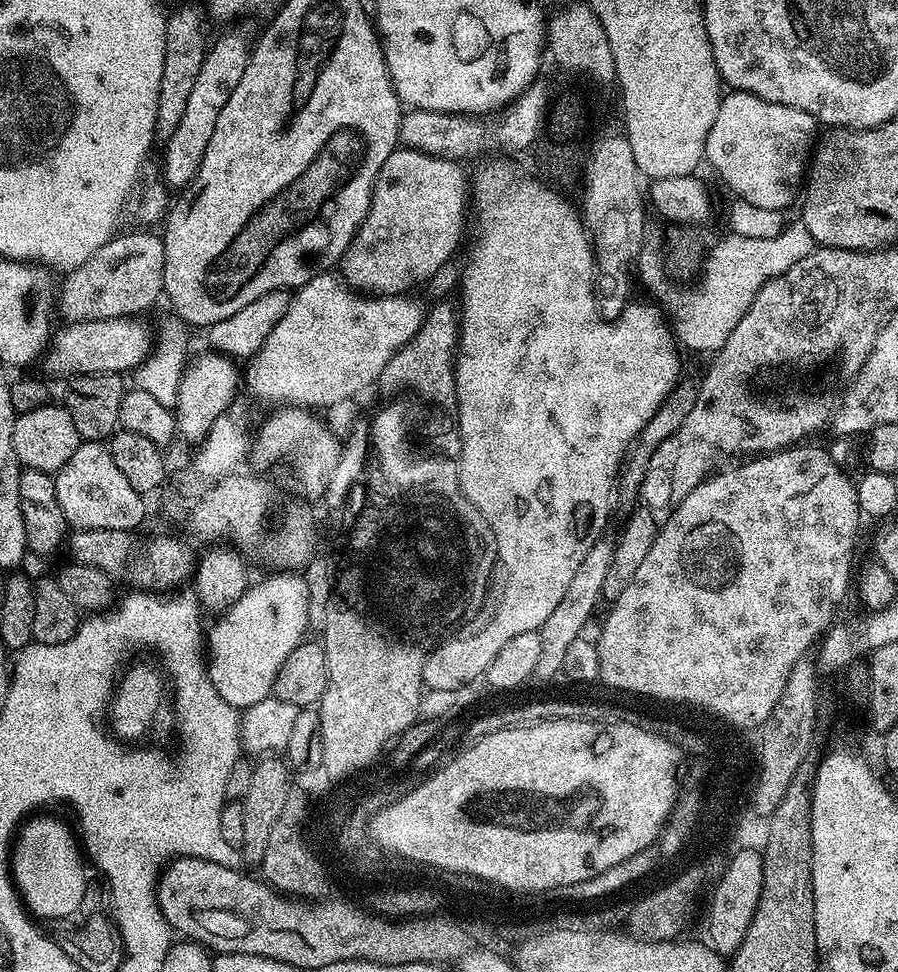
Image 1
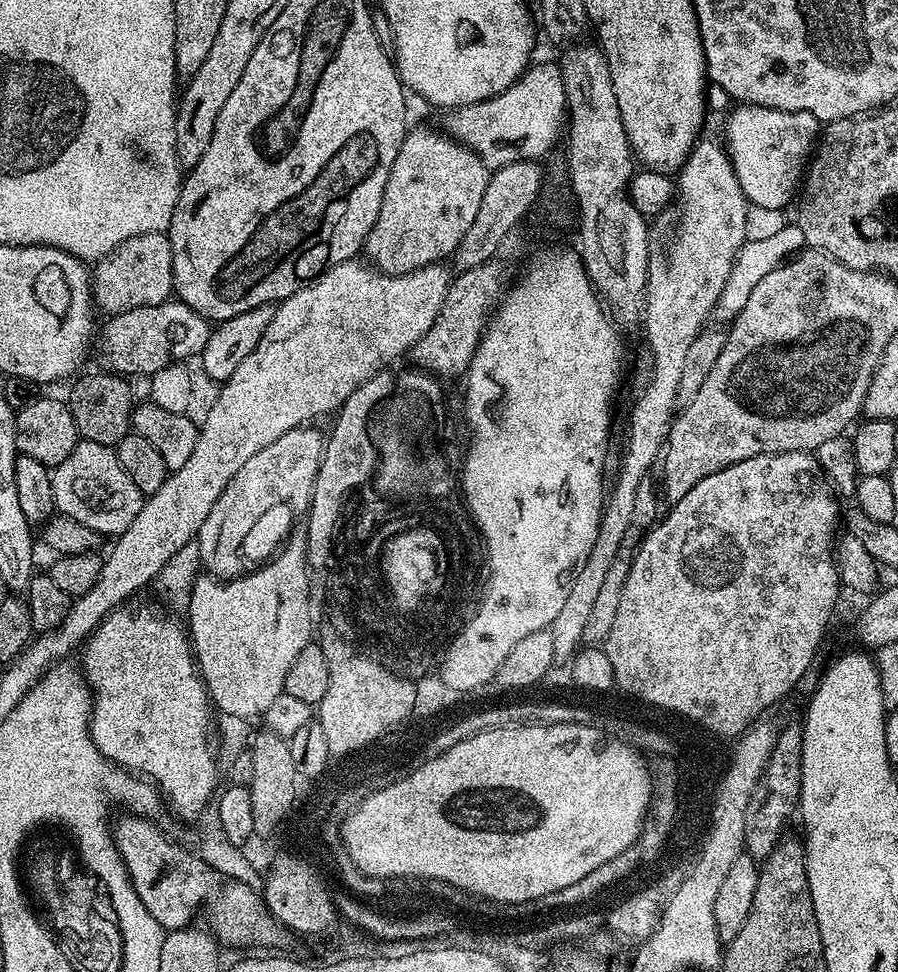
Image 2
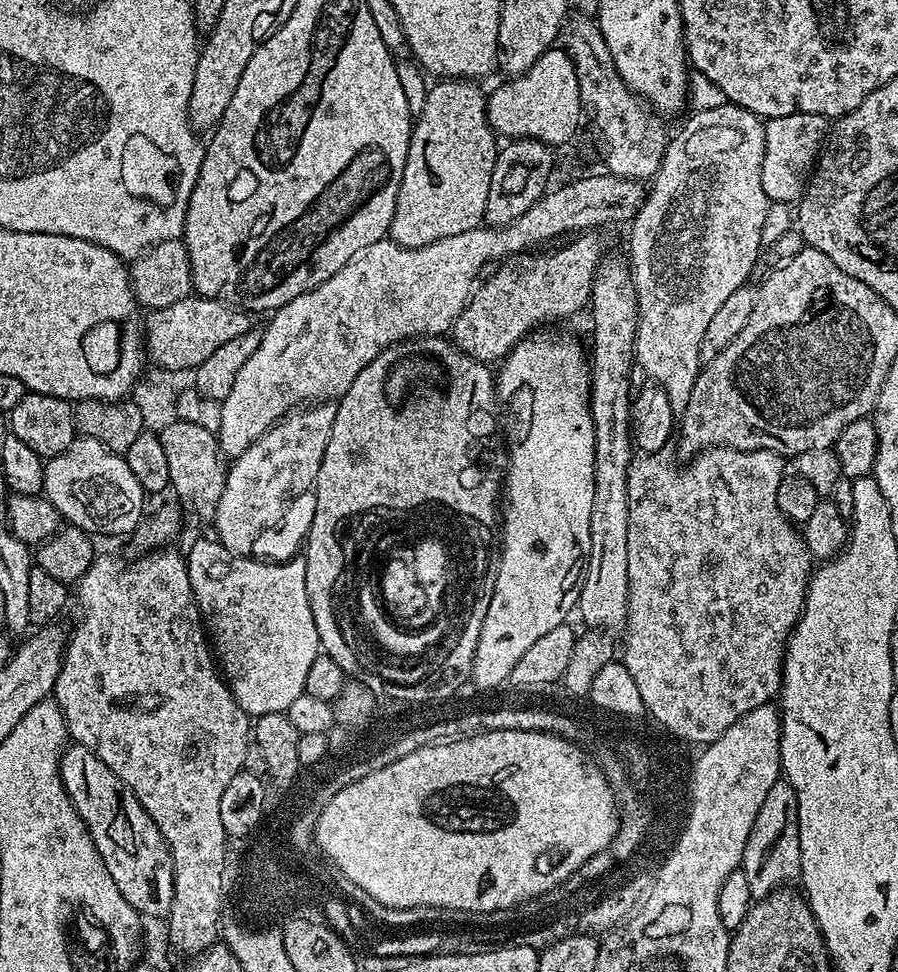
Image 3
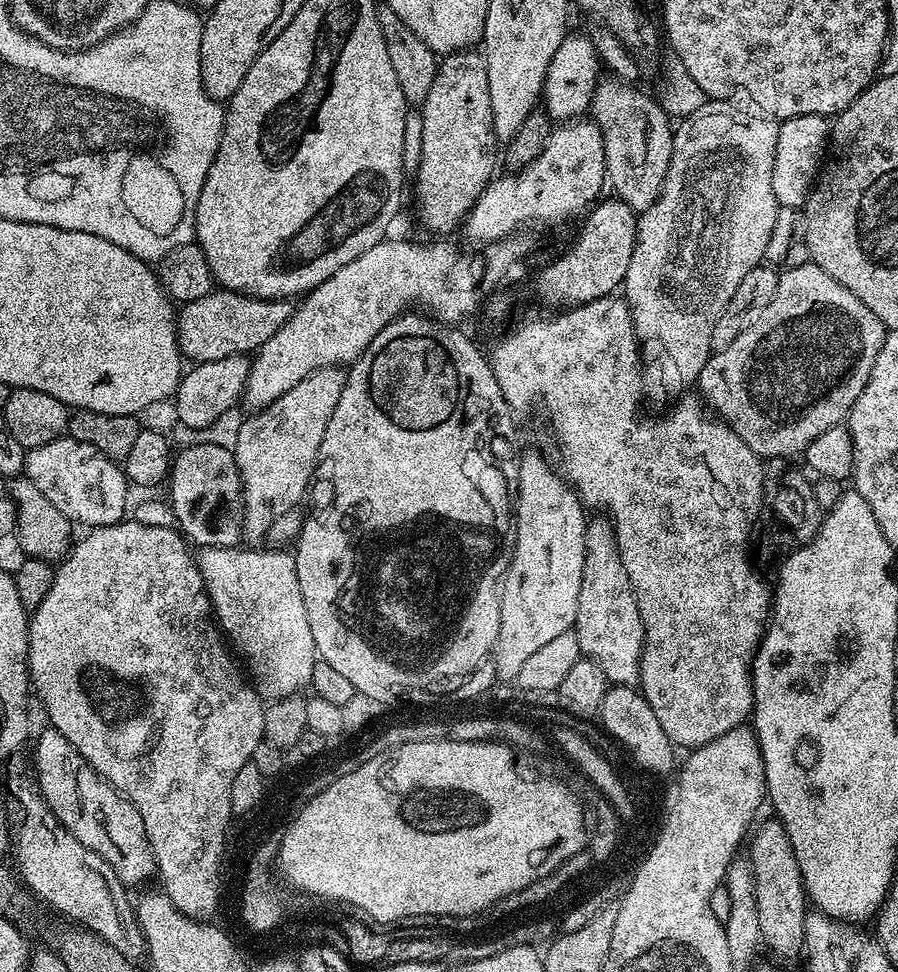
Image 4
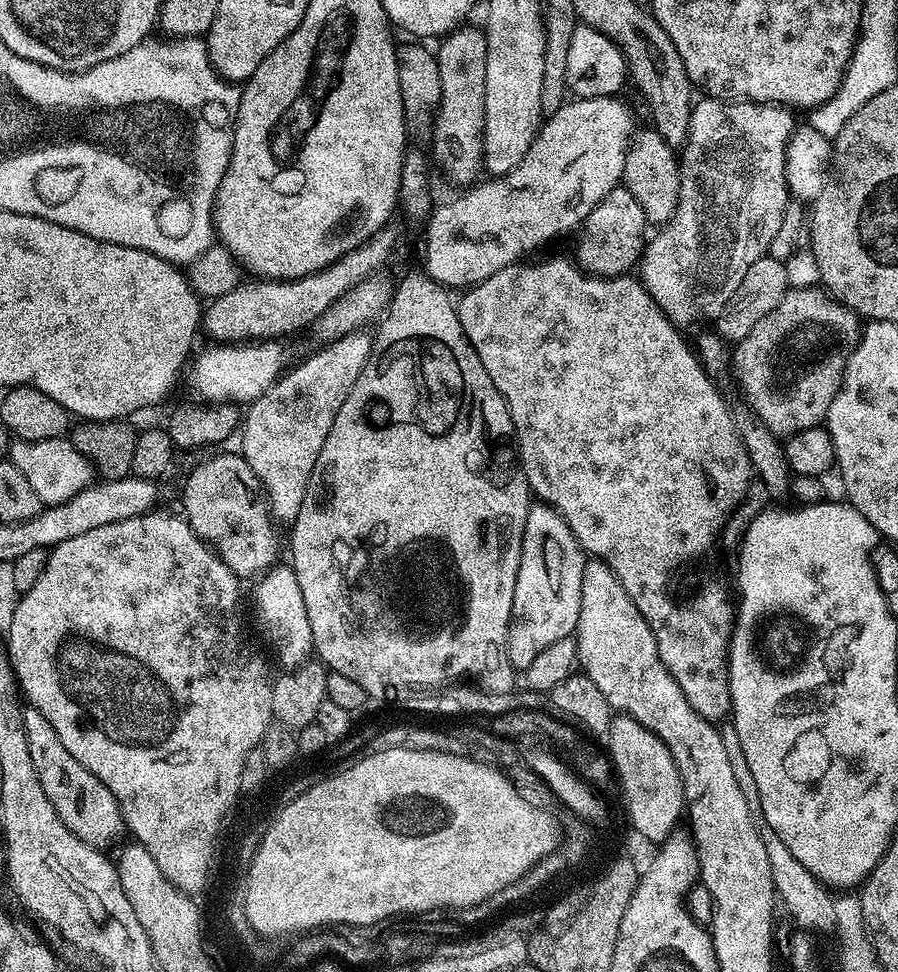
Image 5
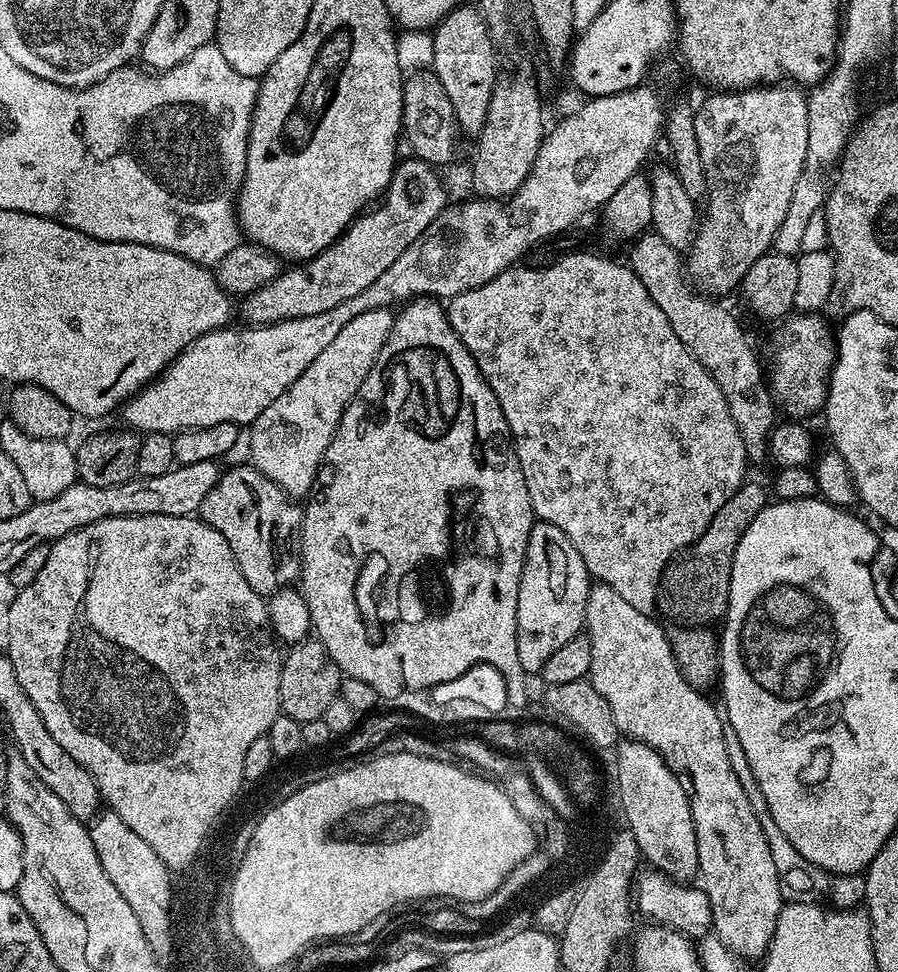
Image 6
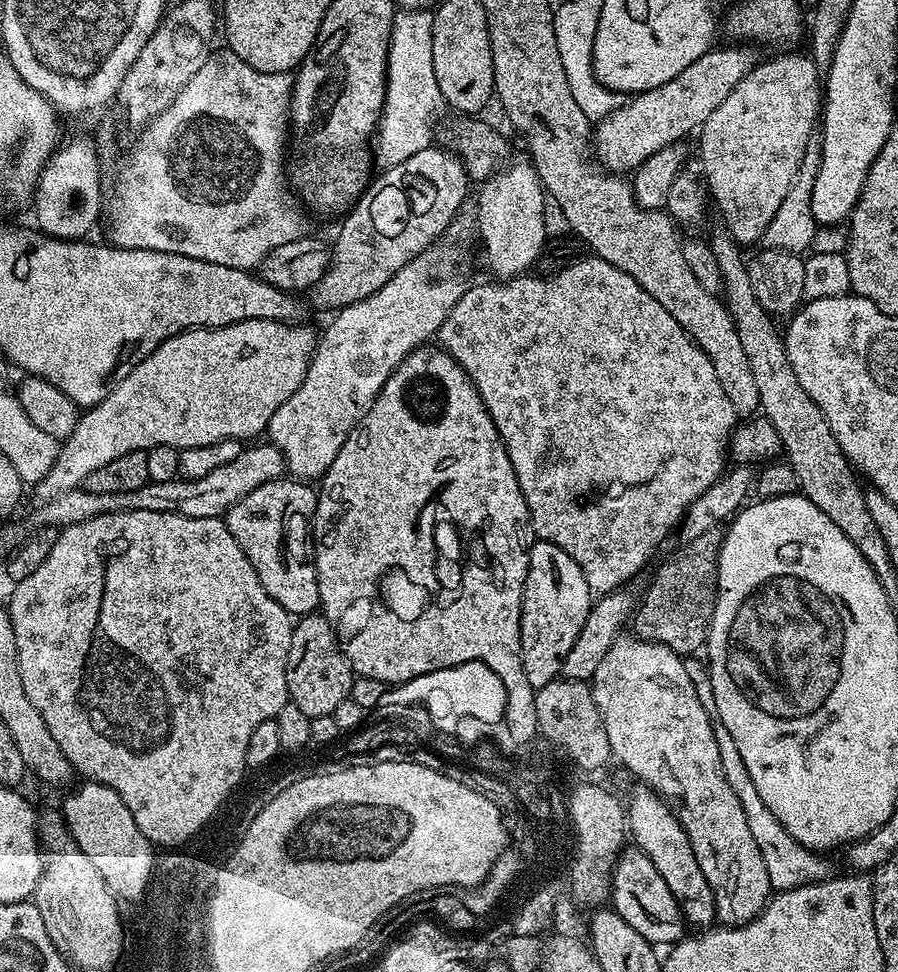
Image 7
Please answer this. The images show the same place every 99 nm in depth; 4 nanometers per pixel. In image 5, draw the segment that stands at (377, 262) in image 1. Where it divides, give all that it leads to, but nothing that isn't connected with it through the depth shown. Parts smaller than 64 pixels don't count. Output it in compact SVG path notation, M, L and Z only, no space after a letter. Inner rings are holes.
M461 26L448 33L439 41L440 48L435 49L438 62L438 74L442 74L442 94L440 105L436 107L436 118L432 121L430 141L431 155L435 163L456 184L472 186L481 179L484 168L484 123L486 122L486 38L479 27Z

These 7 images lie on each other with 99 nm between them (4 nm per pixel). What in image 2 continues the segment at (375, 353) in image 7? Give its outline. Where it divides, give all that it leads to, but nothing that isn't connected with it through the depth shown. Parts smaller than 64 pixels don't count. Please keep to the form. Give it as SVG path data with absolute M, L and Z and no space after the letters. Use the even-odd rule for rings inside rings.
M301 426L290 430L278 442L270 442L270 446L262 446L254 458L249 458L230 478L228 485L218 494L218 502L214 502L213 513L221 516L218 527L228 540L241 543L254 523L270 512L275 505L288 504L295 510L307 509L312 503L312 491L320 462L324 458L326 440L316 426Z

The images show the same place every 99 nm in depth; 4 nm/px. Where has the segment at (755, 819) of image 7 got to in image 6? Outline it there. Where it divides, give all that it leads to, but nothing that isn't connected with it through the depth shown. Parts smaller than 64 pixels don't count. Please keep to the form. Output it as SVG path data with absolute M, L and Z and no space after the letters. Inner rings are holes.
M729 727L724 729L726 738L726 754L730 758L730 770L734 770L742 794L746 794L746 802L750 802L750 810L754 810L754 818L758 818L758 826L762 826L762 834L766 834L766 842L770 846L770 858L774 858L774 870L778 870L780 894L785 901L799 902L801 904L822 904L829 908L856 908L864 898L864 877L839 876L833 872L822 870L814 866L814 862L806 862L794 846L790 846L790 838L774 826L774 818L770 818L770 810L766 806L766 798L762 798L762 790L758 790L758 778L754 778L754 770L750 770L750 762L746 762L746 753L738 742L738 734Z

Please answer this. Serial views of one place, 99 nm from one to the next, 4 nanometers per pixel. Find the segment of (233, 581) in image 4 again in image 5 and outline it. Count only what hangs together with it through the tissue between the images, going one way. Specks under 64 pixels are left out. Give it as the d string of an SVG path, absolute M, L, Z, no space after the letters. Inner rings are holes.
M278 564L265 571L254 592L254 614L258 628L285 669L292 670L305 663L313 653L313 635L306 615L306 604L297 576L289 565Z

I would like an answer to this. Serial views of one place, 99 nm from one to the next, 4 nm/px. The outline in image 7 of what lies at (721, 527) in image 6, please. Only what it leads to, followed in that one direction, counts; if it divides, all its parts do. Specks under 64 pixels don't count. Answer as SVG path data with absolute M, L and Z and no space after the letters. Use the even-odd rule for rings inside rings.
M719 527L711 528L681 543L682 546L659 566L633 615L632 628L639 639L666 645L683 656L697 653L694 651L707 643L709 622L719 592L717 559L722 540L723 531Z

